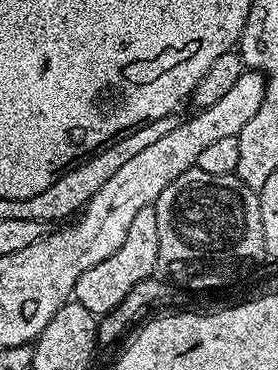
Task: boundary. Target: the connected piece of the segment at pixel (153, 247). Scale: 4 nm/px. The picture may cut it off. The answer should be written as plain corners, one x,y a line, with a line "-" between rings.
152,205
140,209
140,213
136,213
136,221
132,221
128,229
128,237
124,237
124,245
120,245
112,257
104,257
100,265
80,273
74,286
73,302
84,305
88,313
96,317
109,316
110,311
116,309
116,305
120,305
120,301
124,301
124,297
136,289
136,285
140,285
140,281
151,278
157,272
154,270
160,267
159,230
156,225
156,209

